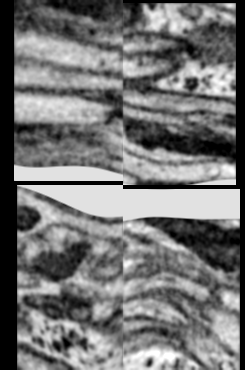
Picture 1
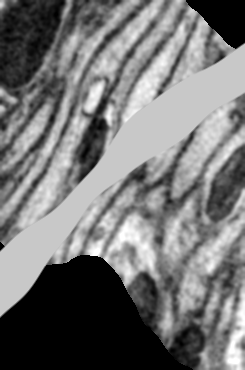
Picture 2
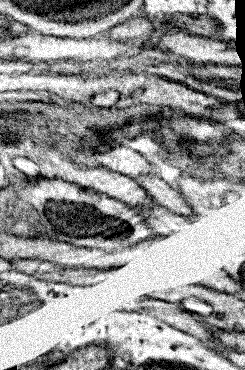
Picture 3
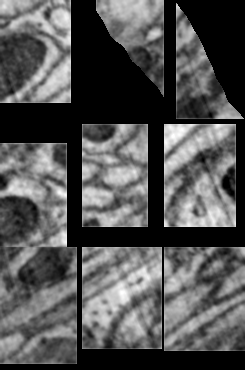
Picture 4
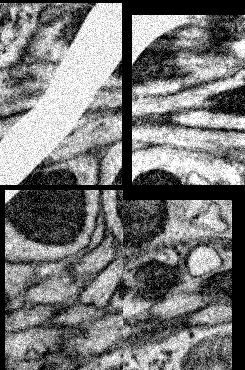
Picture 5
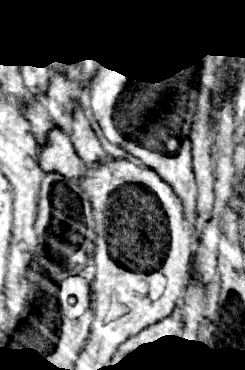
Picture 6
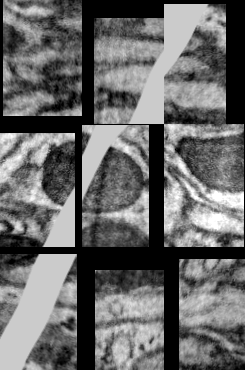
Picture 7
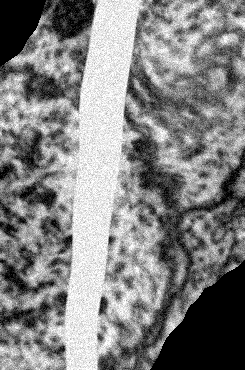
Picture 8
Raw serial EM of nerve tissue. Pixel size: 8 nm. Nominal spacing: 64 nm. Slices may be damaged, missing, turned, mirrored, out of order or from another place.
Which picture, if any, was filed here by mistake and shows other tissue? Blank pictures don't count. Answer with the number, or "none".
8

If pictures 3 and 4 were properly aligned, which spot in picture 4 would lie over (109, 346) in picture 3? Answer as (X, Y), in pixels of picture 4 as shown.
(139, 312)

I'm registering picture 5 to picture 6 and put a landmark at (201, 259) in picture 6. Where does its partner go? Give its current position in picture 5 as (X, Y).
(162, 132)

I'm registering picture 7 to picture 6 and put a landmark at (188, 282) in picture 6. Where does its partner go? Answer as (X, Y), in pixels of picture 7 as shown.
(46, 94)

